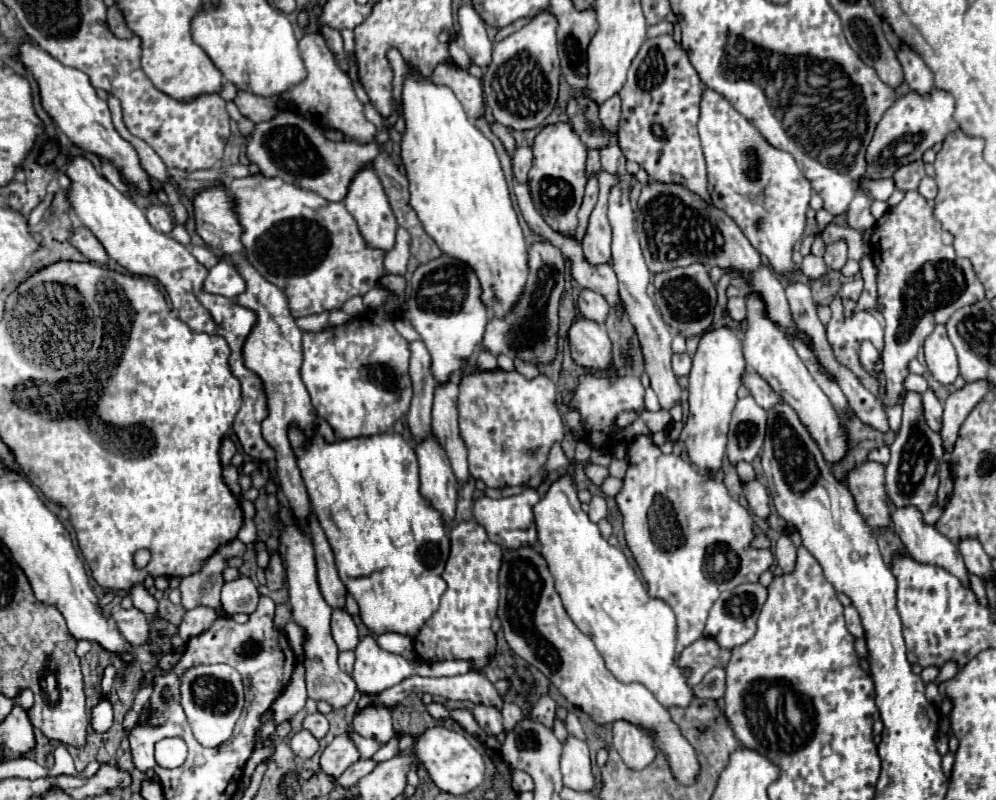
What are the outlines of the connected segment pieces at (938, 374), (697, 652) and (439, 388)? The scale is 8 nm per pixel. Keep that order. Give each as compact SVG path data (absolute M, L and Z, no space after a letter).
M944 325L936 327L932 335L928 335L928 339L924 341L924 355L926 365L938 383L952 385L956 381L958 359L948 335L944 335Z
M700 637L680 653L680 665L692 669L688 681L698 685L710 669L726 667L730 655L730 649L722 649L712 637Z
M454 381L436 385L434 407L432 407L432 435L444 447L458 483L464 485L470 479L470 473L466 461L468 453L458 431L456 397L458 397L458 385Z

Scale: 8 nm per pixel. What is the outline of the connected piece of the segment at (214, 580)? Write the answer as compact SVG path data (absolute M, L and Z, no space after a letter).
M236 539L236 541L220 547L216 551L216 555L212 555L198 573L188 575L184 579L184 583L180 585L184 609L190 611L198 605L218 609L220 607L220 589L224 585L222 571L228 569L228 559L240 557L240 555L244 555L244 551L246 551L246 545Z

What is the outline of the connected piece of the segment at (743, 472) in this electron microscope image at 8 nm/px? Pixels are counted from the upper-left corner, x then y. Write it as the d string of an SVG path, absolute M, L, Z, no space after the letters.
M738 463L736 469L738 469L738 477L740 477L742 483L750 483L750 481L756 479L756 473L754 473L750 463Z

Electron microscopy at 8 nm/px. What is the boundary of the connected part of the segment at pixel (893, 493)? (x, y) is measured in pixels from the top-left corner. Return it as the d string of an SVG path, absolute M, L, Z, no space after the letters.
M914 391L906 395L904 401L904 415L902 415L902 427L896 437L896 441L890 447L892 455L886 465L886 487L888 487L888 497L896 507L910 507L914 505L920 513L926 513L934 499L936 499L936 489L938 489L938 469L942 463L942 443L940 435L932 431L922 415L922 397Z

